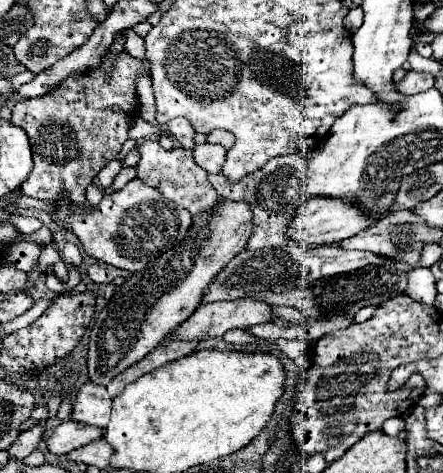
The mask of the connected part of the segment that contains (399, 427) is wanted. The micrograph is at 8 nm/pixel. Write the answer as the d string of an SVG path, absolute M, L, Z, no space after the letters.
M392 417L384 423L384 429L382 431L386 431L388 435L394 435L394 437L398 437L402 431L405 430L405 420L403 417Z

